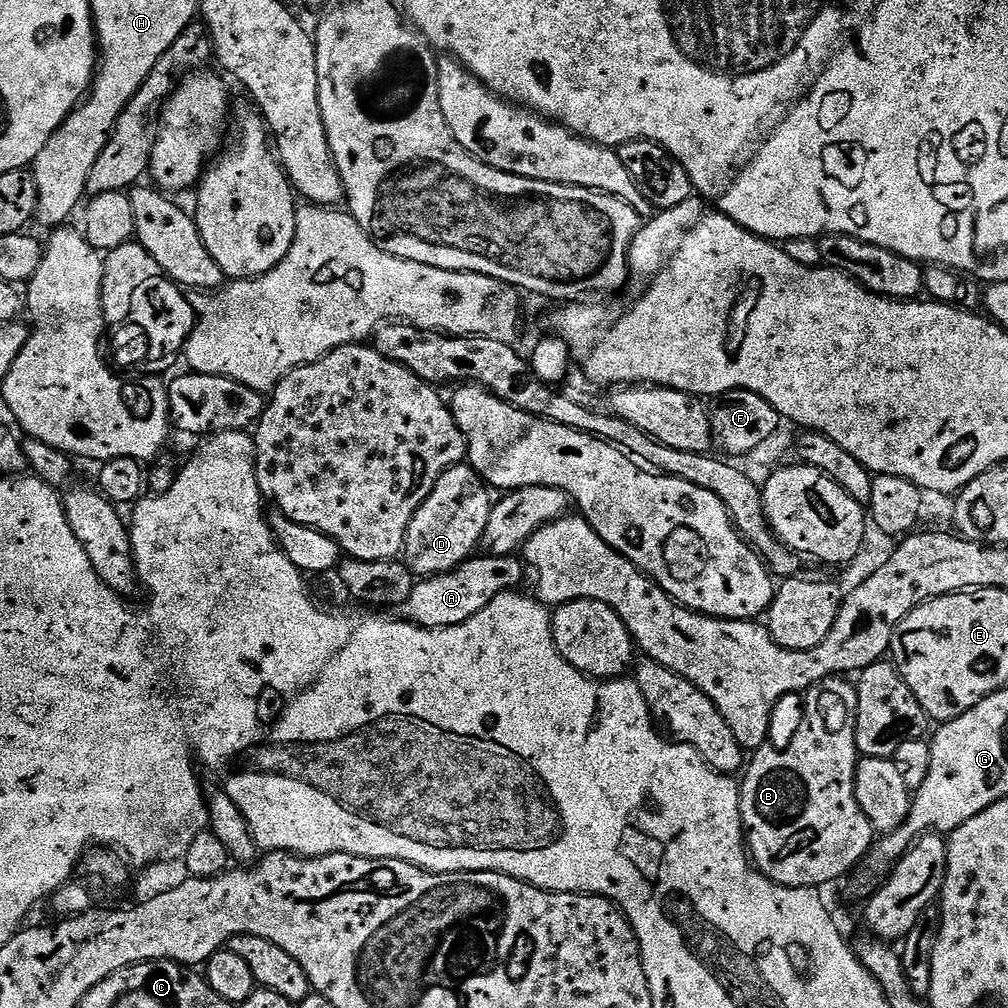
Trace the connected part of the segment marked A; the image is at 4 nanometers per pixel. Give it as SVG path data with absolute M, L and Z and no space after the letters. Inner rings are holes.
M473 555L471 560L462 562L452 572L417 579L410 598L404 604L396 605L394 612L407 624L417 624L419 628L449 628L464 624L478 610L486 610L494 598L511 593L524 580L526 565L523 559L511 556Z

